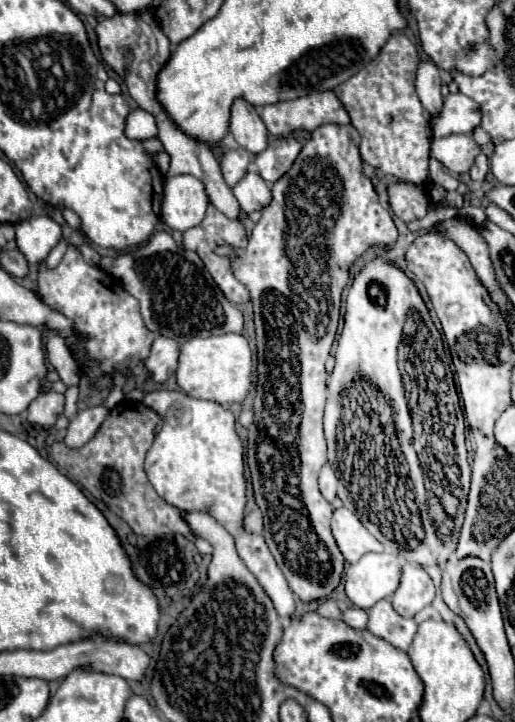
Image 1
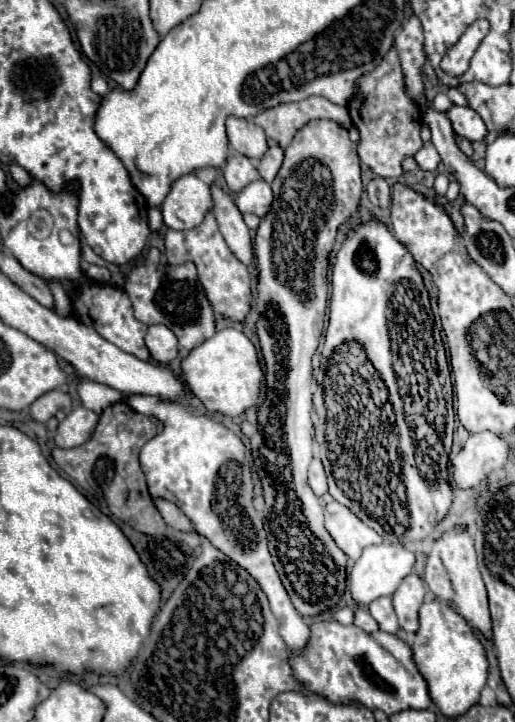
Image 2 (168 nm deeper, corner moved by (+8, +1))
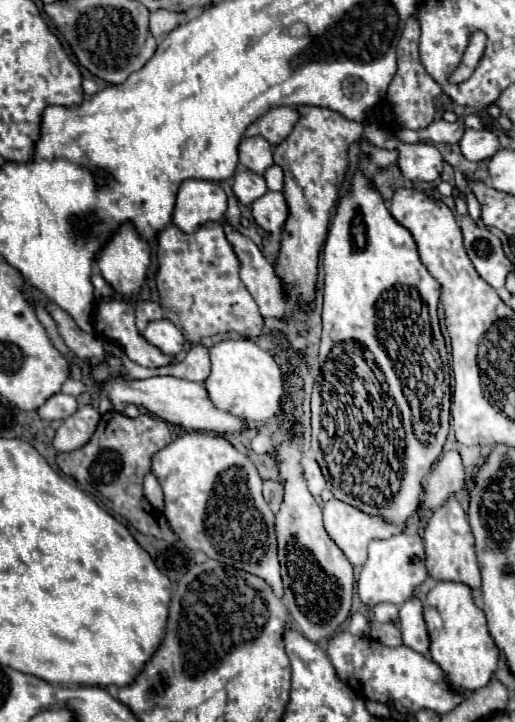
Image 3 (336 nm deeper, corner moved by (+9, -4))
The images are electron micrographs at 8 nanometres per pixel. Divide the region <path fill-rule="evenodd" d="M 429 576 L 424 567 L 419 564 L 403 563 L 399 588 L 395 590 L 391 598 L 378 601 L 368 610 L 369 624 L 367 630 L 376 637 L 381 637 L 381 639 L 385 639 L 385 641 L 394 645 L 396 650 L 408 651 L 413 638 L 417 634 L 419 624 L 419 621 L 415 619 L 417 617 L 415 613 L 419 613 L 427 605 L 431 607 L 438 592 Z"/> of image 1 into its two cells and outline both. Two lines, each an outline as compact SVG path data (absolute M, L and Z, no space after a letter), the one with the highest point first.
M403 563L400 585L389 598L401 617L415 618L423 607L431 607L437 590L424 567L415 563Z
M389 599L378 601L368 610L368 614L367 630L394 645L396 650L404 652L409 650L409 646L417 634L419 624L417 619L401 617Z

